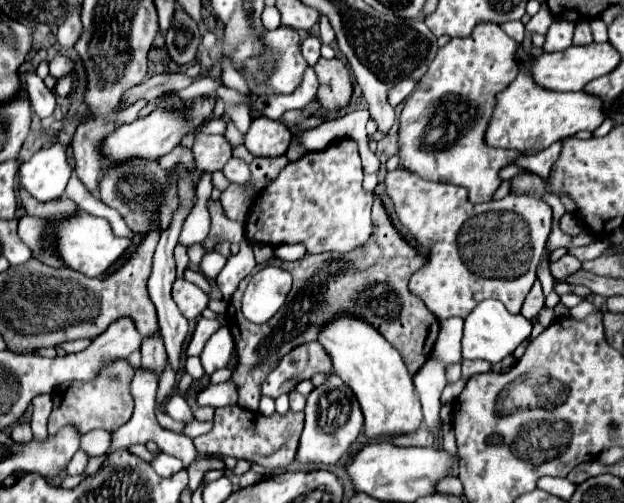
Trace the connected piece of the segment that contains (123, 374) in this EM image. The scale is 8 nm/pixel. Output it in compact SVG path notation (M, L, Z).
M116 359L104 365L92 381L72 381L62 393L60 405L52 407L48 433L56 433L64 425L76 425L80 433L88 433L92 429L116 431L118 427L128 423L134 409L134 399L130 395L130 383L134 379L134 373L136 369L126 359Z

